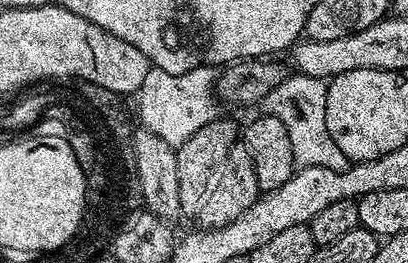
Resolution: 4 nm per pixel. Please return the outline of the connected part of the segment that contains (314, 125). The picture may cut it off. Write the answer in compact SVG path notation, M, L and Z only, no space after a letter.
M300 72L288 75L280 87L268 91L268 95L260 103L265 116L280 119L288 130L288 140L292 142L292 155L298 167L328 167L328 171L344 171L352 162L349 157L336 147L336 139L328 135L328 127L324 120L326 104L326 85L323 78L304 76Z

